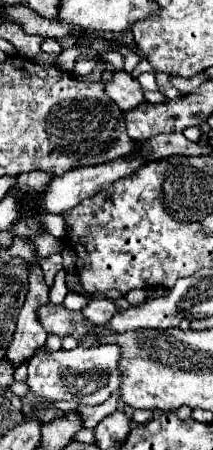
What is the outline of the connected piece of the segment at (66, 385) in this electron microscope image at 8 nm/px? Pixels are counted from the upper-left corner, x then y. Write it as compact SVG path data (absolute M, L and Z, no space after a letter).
M100 344L96 348L74 348L74 350L58 350L58 352L42 352L30 358L28 362L28 378L26 384L34 394L44 398L46 402L70 400L76 404L102 404L114 390L118 390L122 382L120 374L120 358L122 350L116 344Z

